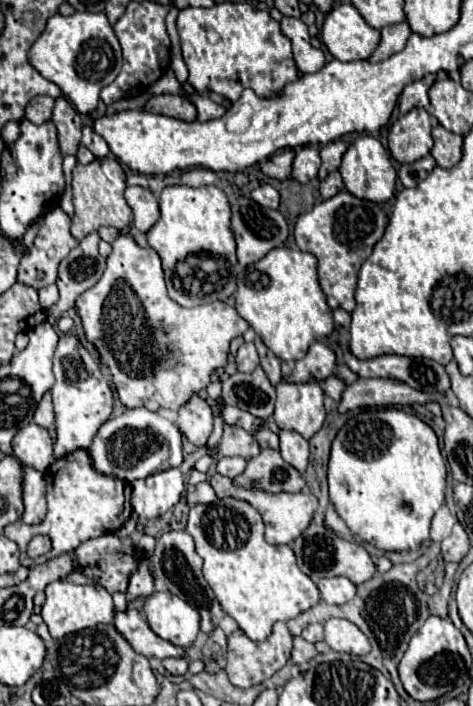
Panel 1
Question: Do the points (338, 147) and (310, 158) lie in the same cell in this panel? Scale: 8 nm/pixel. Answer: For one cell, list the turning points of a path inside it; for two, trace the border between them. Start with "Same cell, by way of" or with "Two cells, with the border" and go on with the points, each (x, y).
Two cells, with the border (317, 179), (317, 175), (321, 166), (321, 156), (319, 149)

